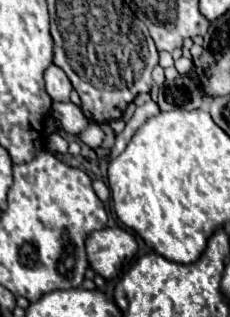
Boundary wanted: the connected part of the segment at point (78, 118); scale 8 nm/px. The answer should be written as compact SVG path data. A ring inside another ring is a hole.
M52 103L52 115L70 135L80 135L90 125L84 113L80 113L80 107L76 107L74 103Z

